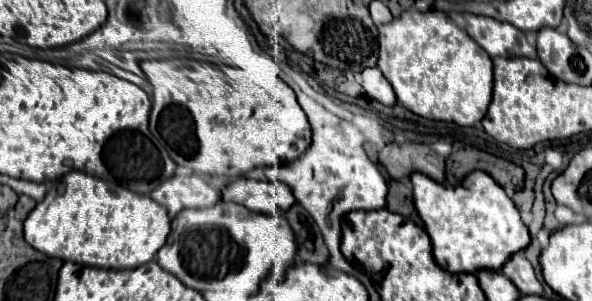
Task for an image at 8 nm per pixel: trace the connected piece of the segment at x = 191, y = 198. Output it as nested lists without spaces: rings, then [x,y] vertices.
[[[174,175],[174,177],[166,179],[166,183],[160,183],[150,193],[150,197],[156,203],[164,205],[168,209],[168,215],[174,217],[182,209],[212,207],[220,199],[220,193],[216,189],[212,189],[198,175],[190,175],[190,177]]]

